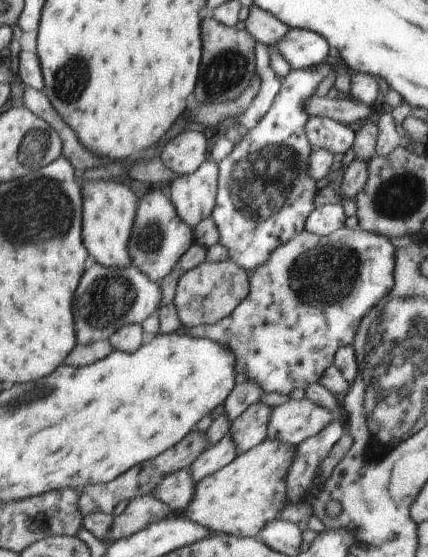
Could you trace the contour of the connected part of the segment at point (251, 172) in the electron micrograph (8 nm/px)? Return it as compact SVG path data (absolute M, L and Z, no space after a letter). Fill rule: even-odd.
M342 59L336 60L334 64L324 61L317 64L316 68L291 69L290 74L282 79L280 90L262 120L254 128L246 130L242 138L238 137L232 152L217 163L216 202L210 217L218 229L218 242L228 249L229 259L246 272L253 273L258 266L268 262L270 254L278 246L306 231L306 220L316 207L314 198L319 190L316 186L318 180L312 180L308 174L313 147L306 134L305 126L309 116L304 110L304 104L317 92L320 82L326 76L346 70L349 70L348 66Z

